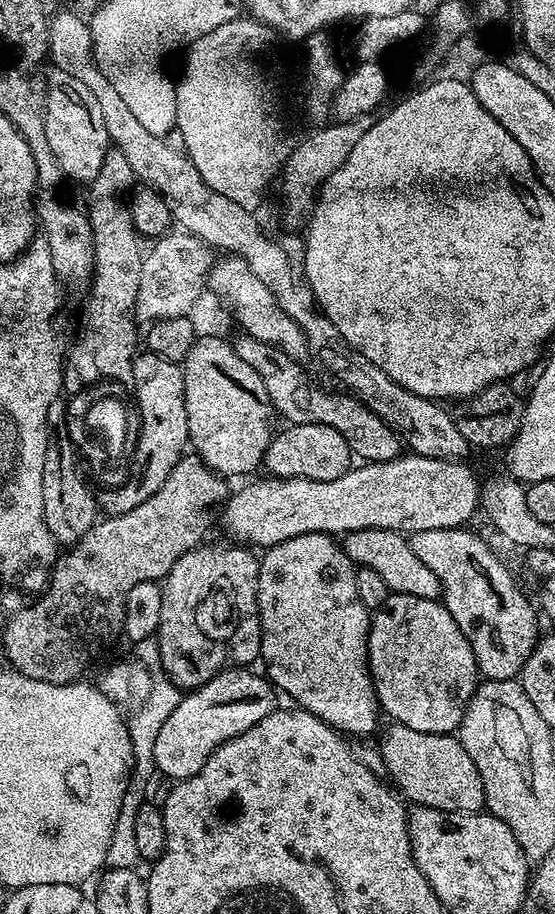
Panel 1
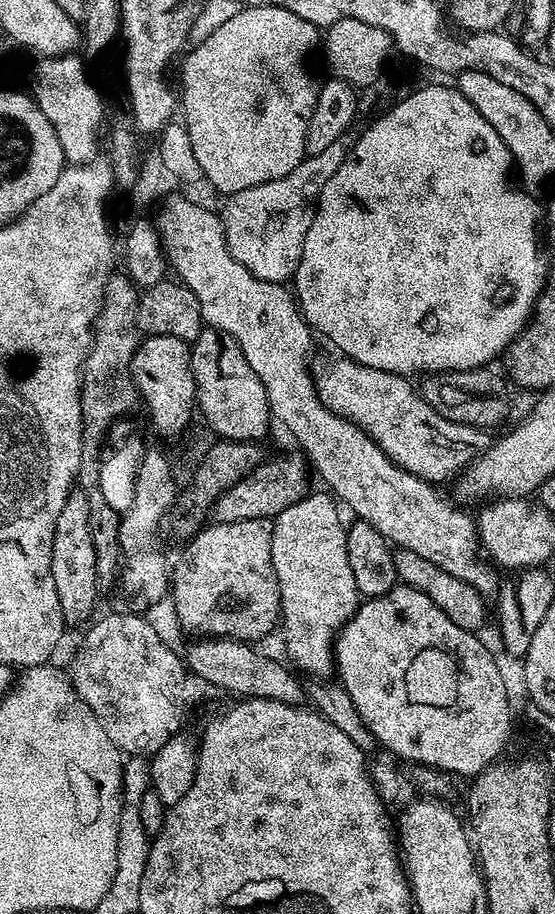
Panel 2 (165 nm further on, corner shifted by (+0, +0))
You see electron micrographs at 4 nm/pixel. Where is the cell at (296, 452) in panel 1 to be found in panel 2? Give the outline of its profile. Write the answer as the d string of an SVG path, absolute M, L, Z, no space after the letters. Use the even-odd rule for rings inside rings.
M292 450L289 456L276 456L265 459L263 464L258 465L254 470L250 470L250 474L246 474L238 482L234 482L234 486L230 486L230 490L226 490L217 498L216 503L210 509L210 516L217 524L229 524L230 522L246 522L247 520L272 520L278 514L282 514L282 510L286 510L286 506L292 506L294 502L298 502L307 496L310 491L308 485L308 472L310 476L310 465L299 451Z

